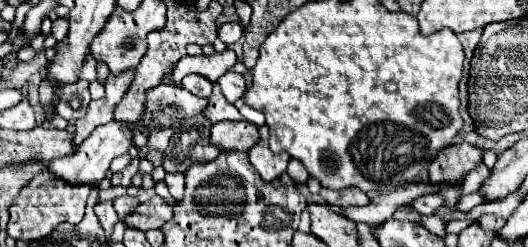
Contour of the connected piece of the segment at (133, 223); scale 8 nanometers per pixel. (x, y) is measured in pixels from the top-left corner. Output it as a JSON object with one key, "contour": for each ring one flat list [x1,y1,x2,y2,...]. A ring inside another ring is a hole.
{"contour":[[158,195,152,197,152,201,140,203,136,213,128,215,124,219,124,223,128,227,136,227,140,231,148,231,148,229,160,229,166,221,172,219,174,213,174,205,166,203,164,199,160,199]]}

